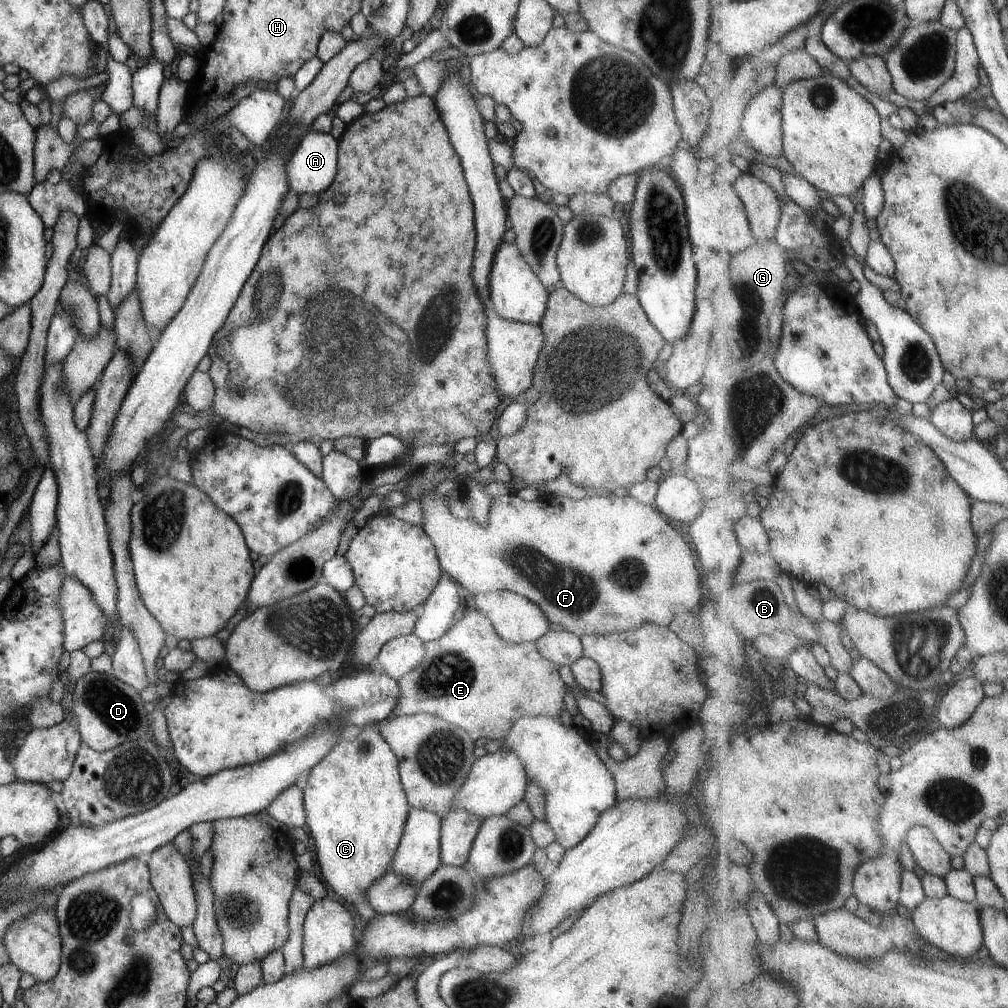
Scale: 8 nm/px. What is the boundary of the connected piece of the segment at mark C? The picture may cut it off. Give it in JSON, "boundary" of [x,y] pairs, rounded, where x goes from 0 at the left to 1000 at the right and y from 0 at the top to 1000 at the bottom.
{"boundary":[[[366,719],[361,720],[350,734],[333,737],[327,746],[309,762],[300,785],[300,794],[303,816],[311,830],[314,857],[320,873],[326,877],[332,888],[349,897],[358,911],[368,914],[374,907],[362,895],[360,885],[386,863],[407,804],[390,744],[376,726],[371,726]]]}

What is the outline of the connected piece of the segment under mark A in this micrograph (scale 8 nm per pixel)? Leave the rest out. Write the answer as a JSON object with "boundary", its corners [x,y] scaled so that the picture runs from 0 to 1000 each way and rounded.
{"boundary":[[[307,128],[285,163],[285,185],[291,191],[316,193],[328,181],[334,167],[335,140],[328,133]]]}

